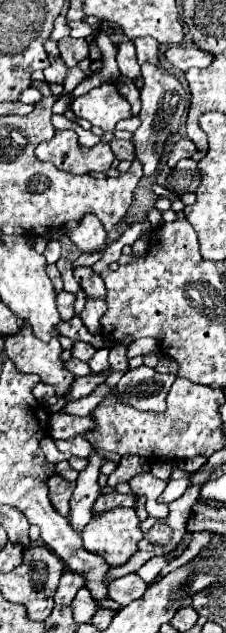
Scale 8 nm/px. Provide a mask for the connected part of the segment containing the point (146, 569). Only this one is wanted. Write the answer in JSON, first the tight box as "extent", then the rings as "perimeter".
{"extent":[138,555,174,583],"perimeter":[[[164,555],[164,557],[154,557],[154,559],[150,559],[140,571],[138,571],[138,575],[146,581],[146,583],[150,583],[160,571],[162,571],[162,567],[168,563],[168,561],[172,561],[174,557],[170,557],[170,555]]]}

